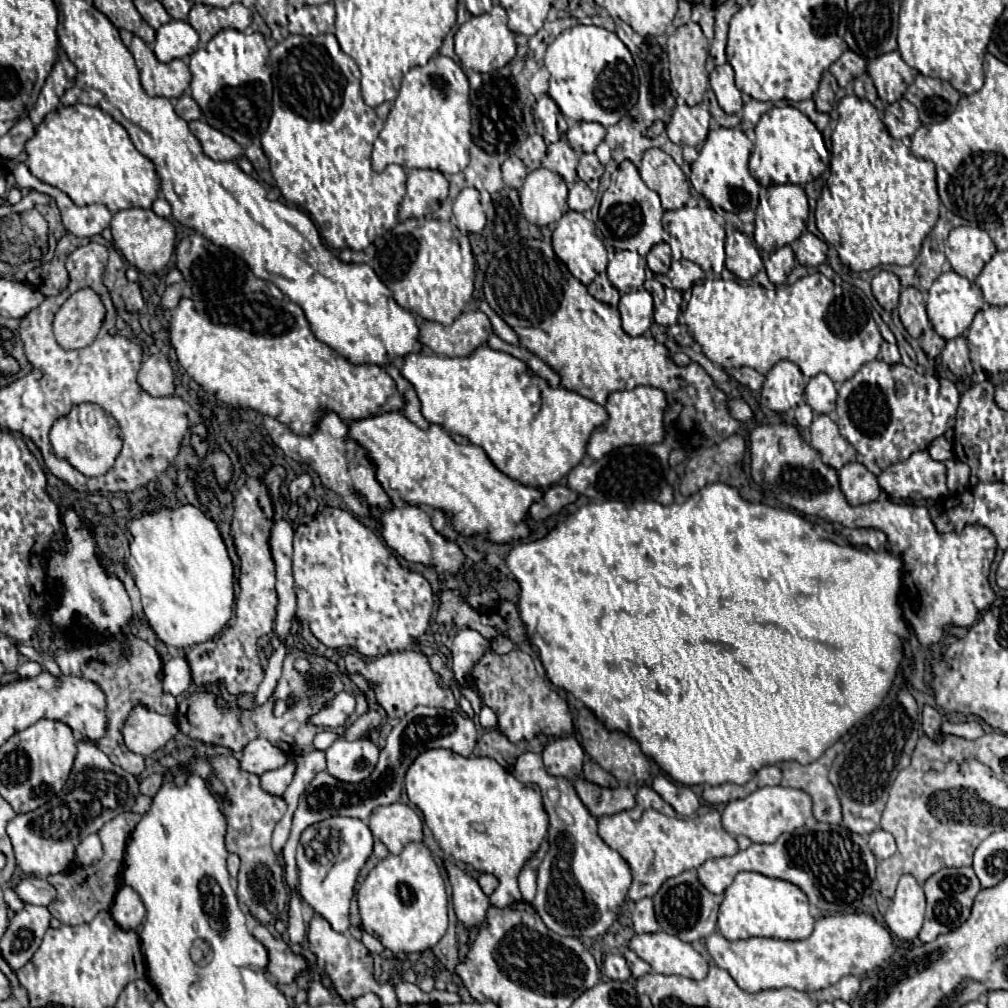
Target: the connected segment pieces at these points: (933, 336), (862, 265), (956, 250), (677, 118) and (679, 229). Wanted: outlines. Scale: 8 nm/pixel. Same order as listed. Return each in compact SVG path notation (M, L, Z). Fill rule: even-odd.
M928 328L928 330L924 330L924 334L920 336L920 344L922 344L922 350L926 352L928 358L936 358L936 356L944 350L946 340L940 338L932 328Z
M844 96L837 104L838 124L832 132L832 160L830 178L822 188L815 209L815 221L824 240L832 244L842 260L854 272L872 270L882 264L908 266L920 254L922 240L932 232L938 222L938 190L934 164L916 158L910 148L888 134L878 110L864 98Z
M958 226L948 236L946 258L952 264L952 268L970 282L976 280L976 276L980 274L980 270L992 258L994 252L996 246L986 230Z
M678 100L666 132L674 144L700 146L707 139L710 120L711 114L701 104L690 107L686 106L686 102Z
M690 185L690 198L684 204L684 208L678 208L678 210L664 208L664 226L671 236L668 244L672 251L672 259L696 262L704 272L712 270L718 275L725 268L725 220L713 210L703 196L691 190Z

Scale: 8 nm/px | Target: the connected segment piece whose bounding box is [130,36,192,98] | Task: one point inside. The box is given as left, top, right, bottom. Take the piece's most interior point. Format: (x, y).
(171, 79)

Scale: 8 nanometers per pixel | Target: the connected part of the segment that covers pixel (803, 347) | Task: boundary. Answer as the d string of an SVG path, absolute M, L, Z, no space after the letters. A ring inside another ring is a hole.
M820 272L804 276L792 286L778 288L772 300L768 298L768 292L760 284L740 284L734 280L706 278L692 288L692 298L684 302L678 322L692 332L694 340L702 346L702 352L712 362L720 364L724 370L750 366L756 372L766 374L776 362L790 360L798 364L802 374L808 378L824 372L834 382L842 384L848 378L852 378L862 364L876 360L882 344L882 336L878 332L874 318L860 308L858 316L850 316L848 312L842 310L842 300L844 296L838 296L836 284Z

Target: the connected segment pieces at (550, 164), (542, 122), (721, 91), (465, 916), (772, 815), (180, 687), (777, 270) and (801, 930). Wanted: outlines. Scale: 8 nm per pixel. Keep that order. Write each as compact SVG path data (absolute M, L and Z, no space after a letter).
M558 140L556 144L550 144L548 154L542 160L542 166L552 172L558 172L568 184L568 188L576 182L576 164L578 158L566 140Z
M544 94L538 98L536 102L536 110L534 110L534 120L536 120L536 128L538 134L544 138L546 144L556 142L560 138L558 128L556 128L556 116L558 116L558 106L556 102Z
M730 64L716 66L710 72L710 86L726 114L738 114L742 110L742 92L734 84L734 70Z
M446 862L444 868L448 872L448 880L452 886L452 902L458 920L464 922L466 926L476 926L484 922L490 902L488 896L478 886L478 882L470 878L466 872L462 872L456 864Z
M766 786L766 788L758 788L746 798L728 802L722 812L722 828L734 836L744 834L752 842L770 844L780 834L794 832L796 828L804 826L810 816L812 816L812 800L806 792L784 786Z
M168 660L164 662L162 666L162 690L166 694L172 694L172 696L178 696L182 694L184 690L188 690L190 686L190 668L186 664L186 660Z
M790 246L776 250L764 262L764 268L770 281L775 285L784 284L792 268L794 268L794 252Z
M740 872L726 888L724 900L718 910L718 932L734 942L752 936L780 938L780 940L804 940L812 934L814 918L804 892L786 880L768 878L756 872Z

